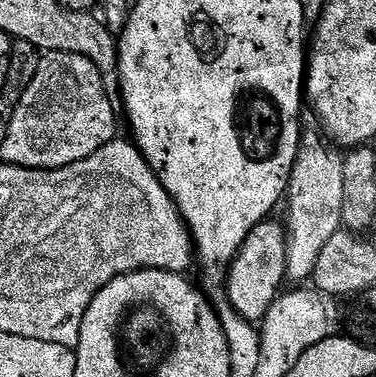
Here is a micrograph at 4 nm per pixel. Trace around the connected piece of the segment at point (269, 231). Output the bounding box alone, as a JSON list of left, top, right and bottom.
[225,218,287,322]

